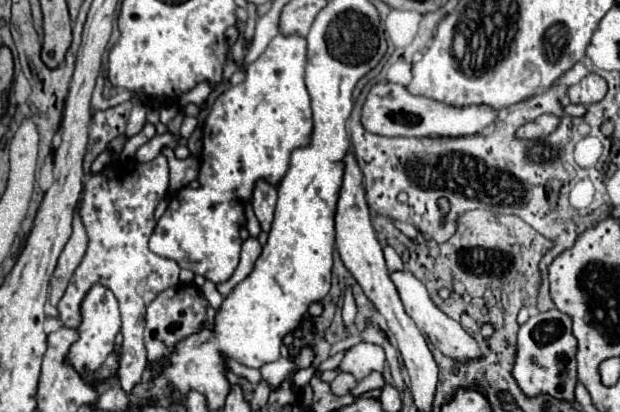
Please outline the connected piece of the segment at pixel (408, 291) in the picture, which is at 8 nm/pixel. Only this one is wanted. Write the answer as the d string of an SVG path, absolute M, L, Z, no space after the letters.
M398 271L398 273L392 273L390 277L392 277L392 281L394 281L394 285L396 285L398 293L400 293L400 299L402 299L402 303L404 303L406 313L414 319L414 323L418 325L418 329L432 341L432 345L434 345L436 349L440 349L446 357L450 357L450 359L454 359L454 361L458 361L458 363L466 363L466 361L470 361L470 359L480 359L480 357L482 357L482 351L480 351L476 339L474 339L470 333L466 333L464 327L462 327L458 321L450 319L446 313L442 313L442 311L432 303L432 299L428 297L428 291L426 291L426 287L424 287L424 283L420 283L420 281L418 281L412 273L408 273L408 271Z

